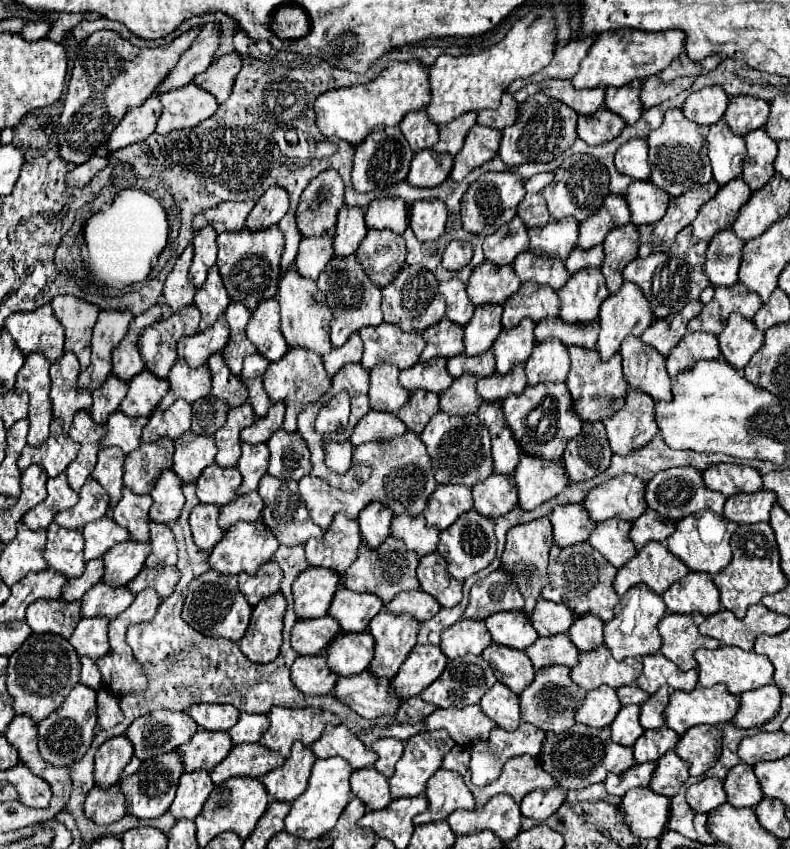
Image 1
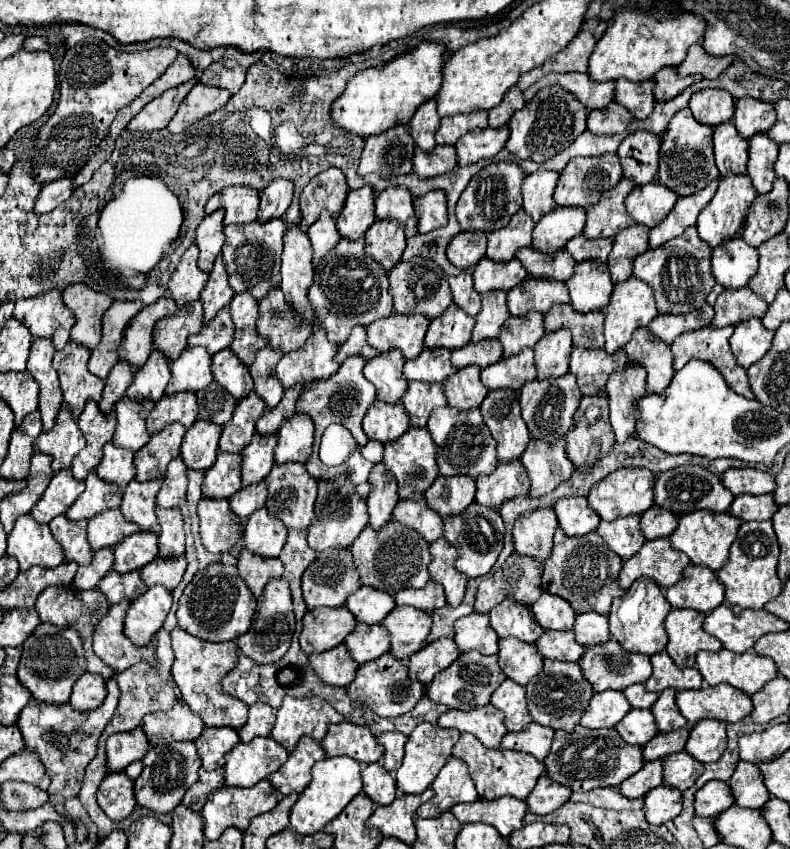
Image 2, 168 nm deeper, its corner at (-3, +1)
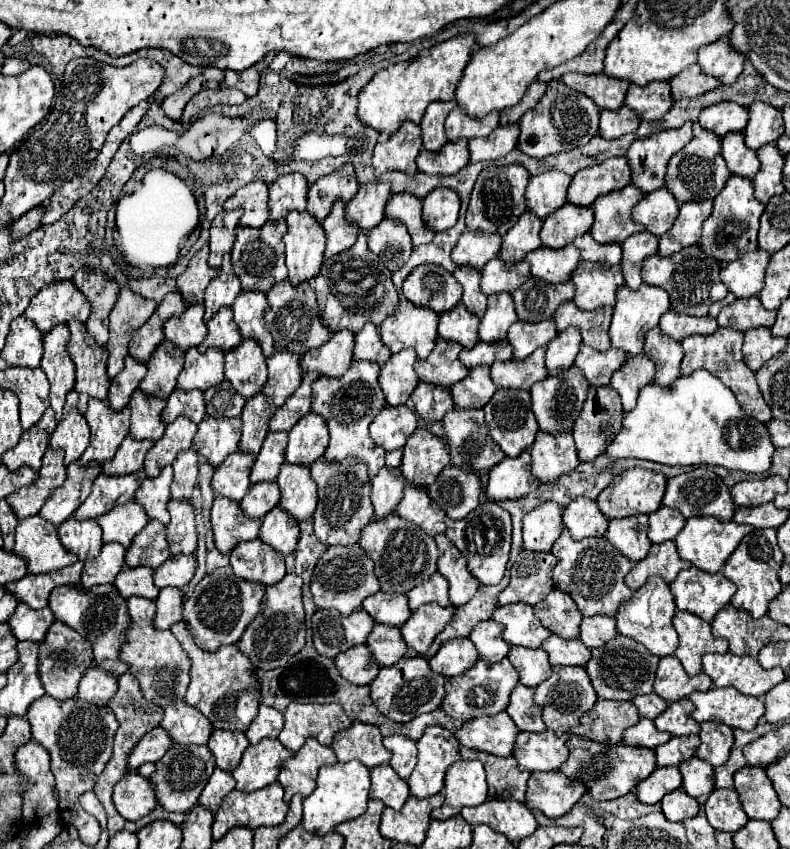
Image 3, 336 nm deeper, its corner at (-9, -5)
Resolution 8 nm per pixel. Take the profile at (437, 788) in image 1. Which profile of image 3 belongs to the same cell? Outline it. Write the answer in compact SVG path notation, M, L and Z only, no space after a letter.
M458 760L446 772L442 788L442 814L460 814L464 806L478 806L486 800L488 786L484 766L478 760Z

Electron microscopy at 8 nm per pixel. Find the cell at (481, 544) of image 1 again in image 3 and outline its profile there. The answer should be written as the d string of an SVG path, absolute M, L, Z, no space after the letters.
M482 502L464 520L446 518L444 522L446 522L446 536L468 558L468 570L480 580L480 584L498 584L504 576L510 554L510 538L512 538L510 514L496 502Z

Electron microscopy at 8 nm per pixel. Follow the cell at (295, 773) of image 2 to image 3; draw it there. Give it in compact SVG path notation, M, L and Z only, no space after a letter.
M308 738L308 742L282 764L278 780L284 788L284 800L290 802L294 794L302 794L306 798L316 788L318 768L336 762L336 754L330 746L322 746L314 738Z

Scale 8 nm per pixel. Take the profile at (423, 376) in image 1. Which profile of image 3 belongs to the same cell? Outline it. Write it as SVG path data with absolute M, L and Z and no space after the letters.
M438 338L430 356L414 364L418 378L422 382L430 382L436 386L446 386L446 388L464 380L468 376L468 368L458 360L460 350L462 346L458 342L448 342Z

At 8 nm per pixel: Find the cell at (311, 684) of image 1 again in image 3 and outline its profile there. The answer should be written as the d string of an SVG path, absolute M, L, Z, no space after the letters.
M356 646L352 650L346 650L346 652L340 652L336 658L336 668L340 670L340 674L352 682L352 684L370 684L378 670L380 670L380 664L374 662L372 654L368 654L368 646Z

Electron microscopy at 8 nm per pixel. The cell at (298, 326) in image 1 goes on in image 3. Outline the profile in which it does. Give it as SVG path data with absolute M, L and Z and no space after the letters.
M292 210L286 214L288 232L284 234L286 244L286 266L288 280L300 284L312 280L324 260L324 228L312 214Z

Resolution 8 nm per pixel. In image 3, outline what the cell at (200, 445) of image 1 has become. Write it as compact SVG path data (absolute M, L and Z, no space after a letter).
M206 416L198 424L198 430L194 436L194 448L212 466L218 466L228 454L238 450L240 434L242 434L240 418L216 420L212 416Z

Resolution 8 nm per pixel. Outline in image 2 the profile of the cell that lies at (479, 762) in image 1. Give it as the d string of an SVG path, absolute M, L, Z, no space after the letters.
M530 722L520 732L508 732L502 738L500 748L502 750L522 750L522 752L532 754L536 760L544 760L548 756L548 752L550 752L552 736L554 736L552 728Z

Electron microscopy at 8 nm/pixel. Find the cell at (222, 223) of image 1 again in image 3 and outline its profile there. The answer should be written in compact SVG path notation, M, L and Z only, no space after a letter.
M260 180L250 182L224 202L224 210L232 210L238 206L244 208L244 214L240 218L242 226L250 228L264 226L268 220L268 186Z

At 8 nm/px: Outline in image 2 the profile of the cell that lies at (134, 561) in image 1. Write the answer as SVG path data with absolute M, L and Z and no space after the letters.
M136 532L114 546L114 570L126 574L144 568L158 554L158 536L152 532Z

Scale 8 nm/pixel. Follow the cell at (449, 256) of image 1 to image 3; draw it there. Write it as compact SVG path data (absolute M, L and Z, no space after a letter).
M466 230L458 238L458 242L452 250L452 260L458 266L472 266L476 270L482 270L488 260L498 256L500 244L502 244L502 238L498 234Z

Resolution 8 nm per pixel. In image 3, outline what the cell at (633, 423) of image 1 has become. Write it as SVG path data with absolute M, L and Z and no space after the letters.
M646 354L628 356L628 360L612 376L612 388L620 394L624 410L632 410L638 400L638 390L654 380L654 362Z

